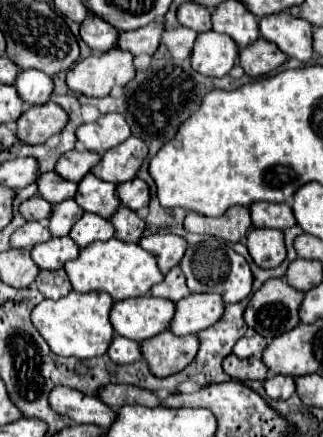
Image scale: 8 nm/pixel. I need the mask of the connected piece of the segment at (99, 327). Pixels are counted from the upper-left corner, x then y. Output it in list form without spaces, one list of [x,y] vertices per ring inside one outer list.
[[[70,292],[60,300],[42,300],[32,310],[32,324],[46,340],[50,350],[58,356],[72,356],[72,358],[94,358],[102,356],[108,350],[108,342],[114,336],[112,324],[108,320],[114,300],[110,294],[104,292]]]

